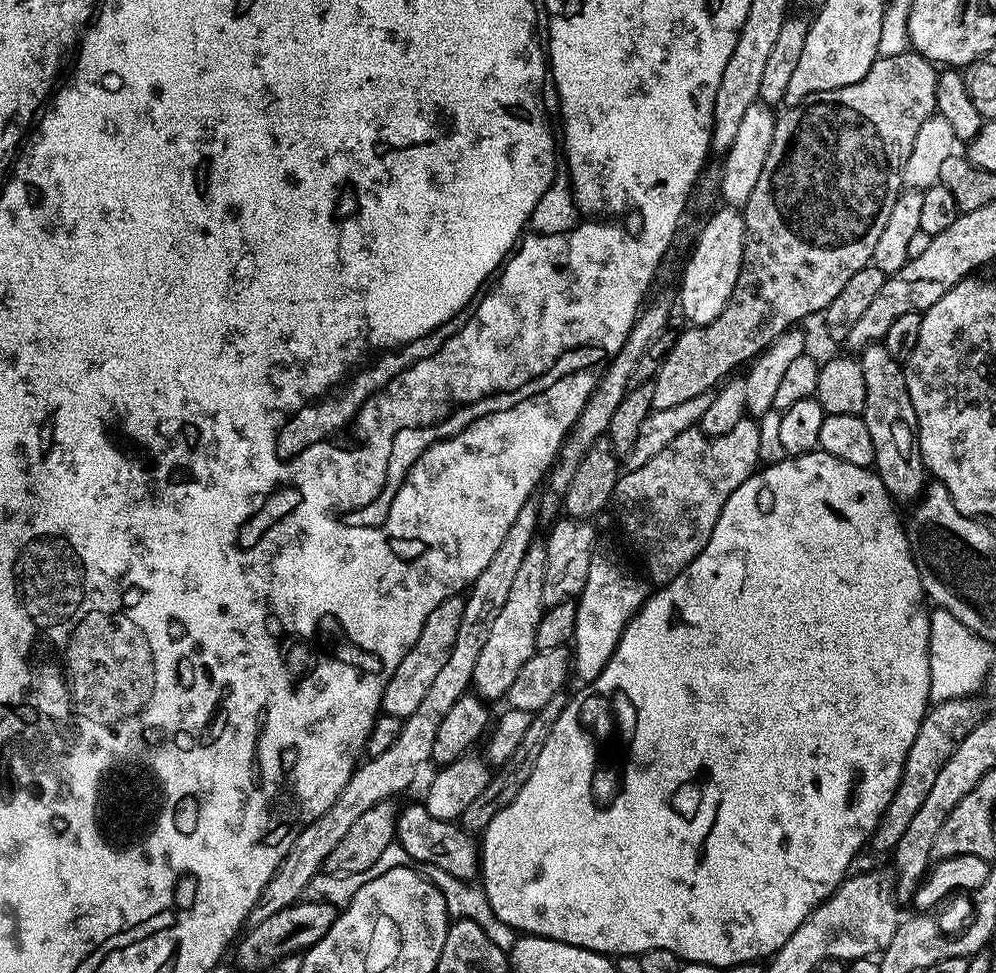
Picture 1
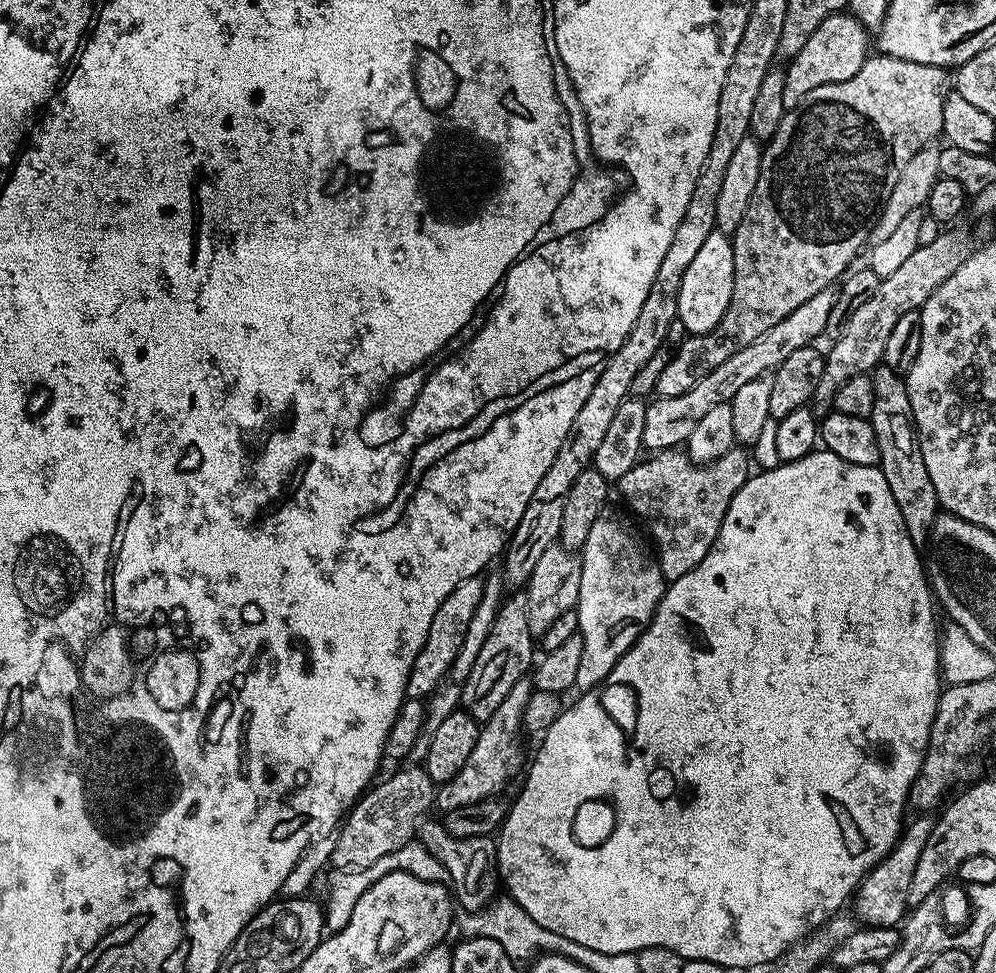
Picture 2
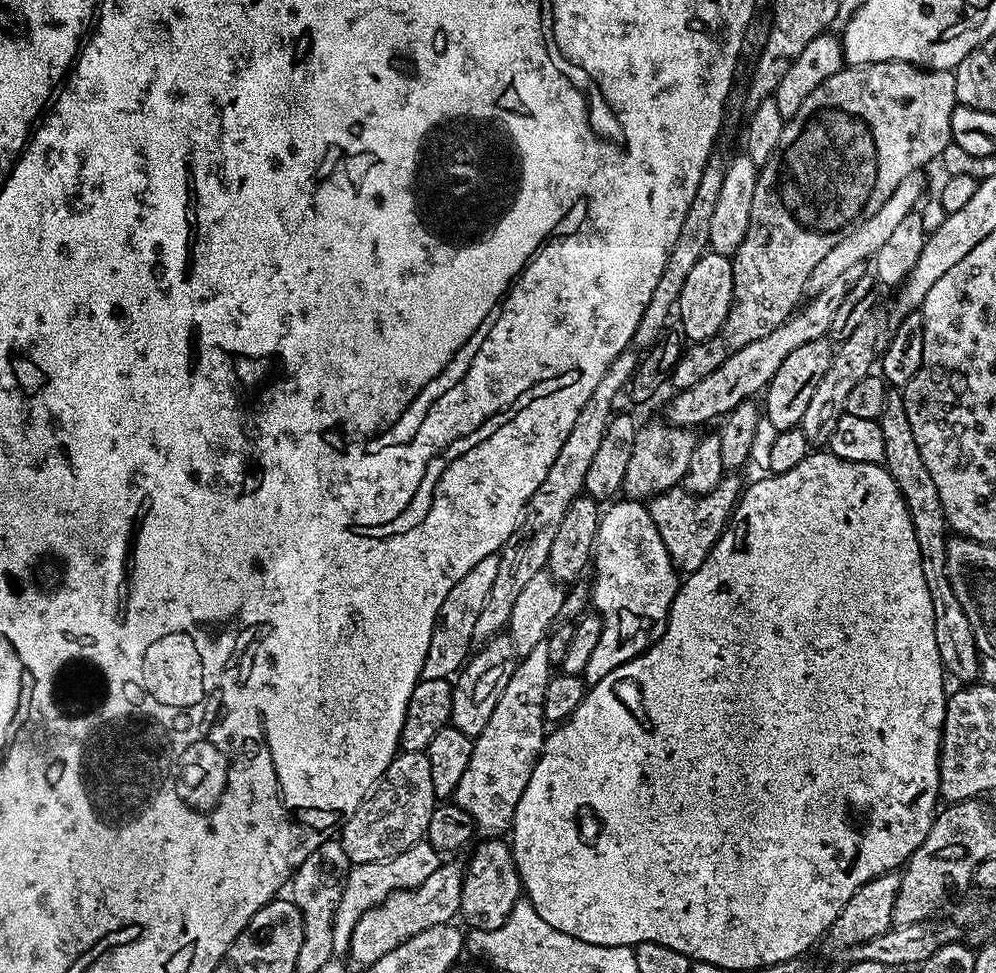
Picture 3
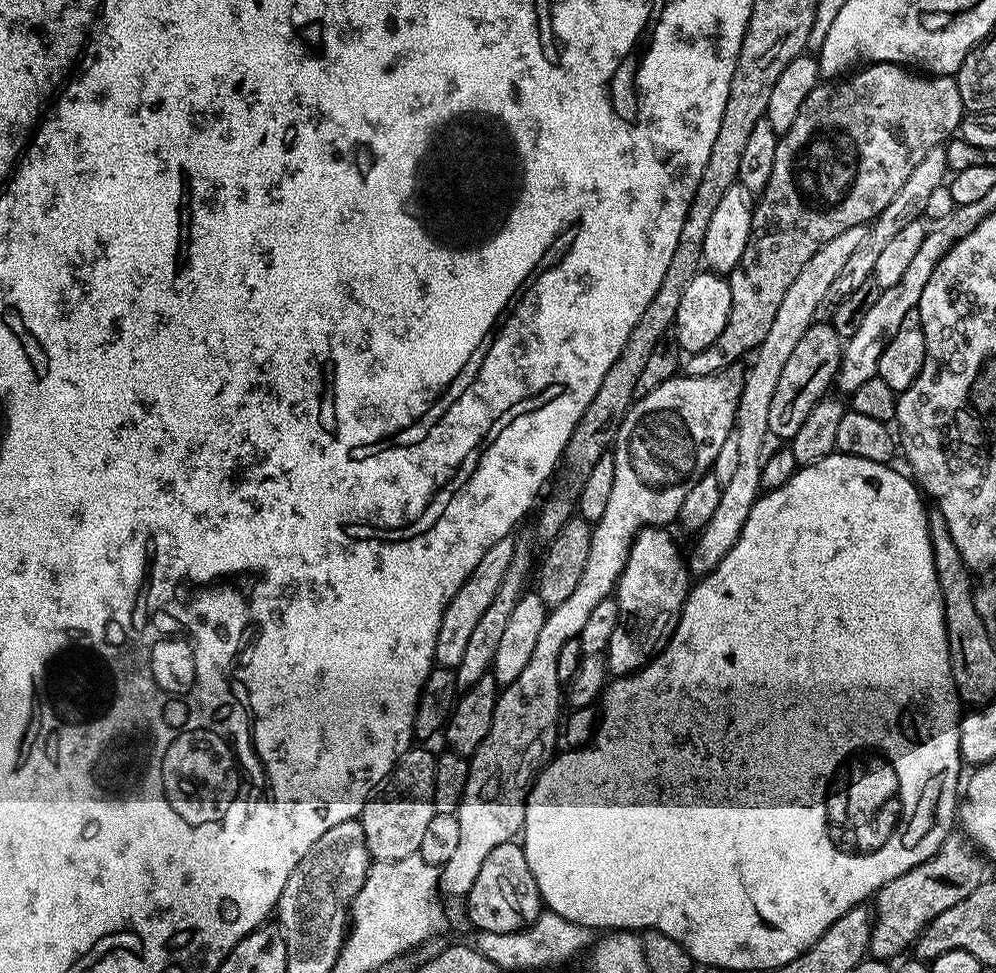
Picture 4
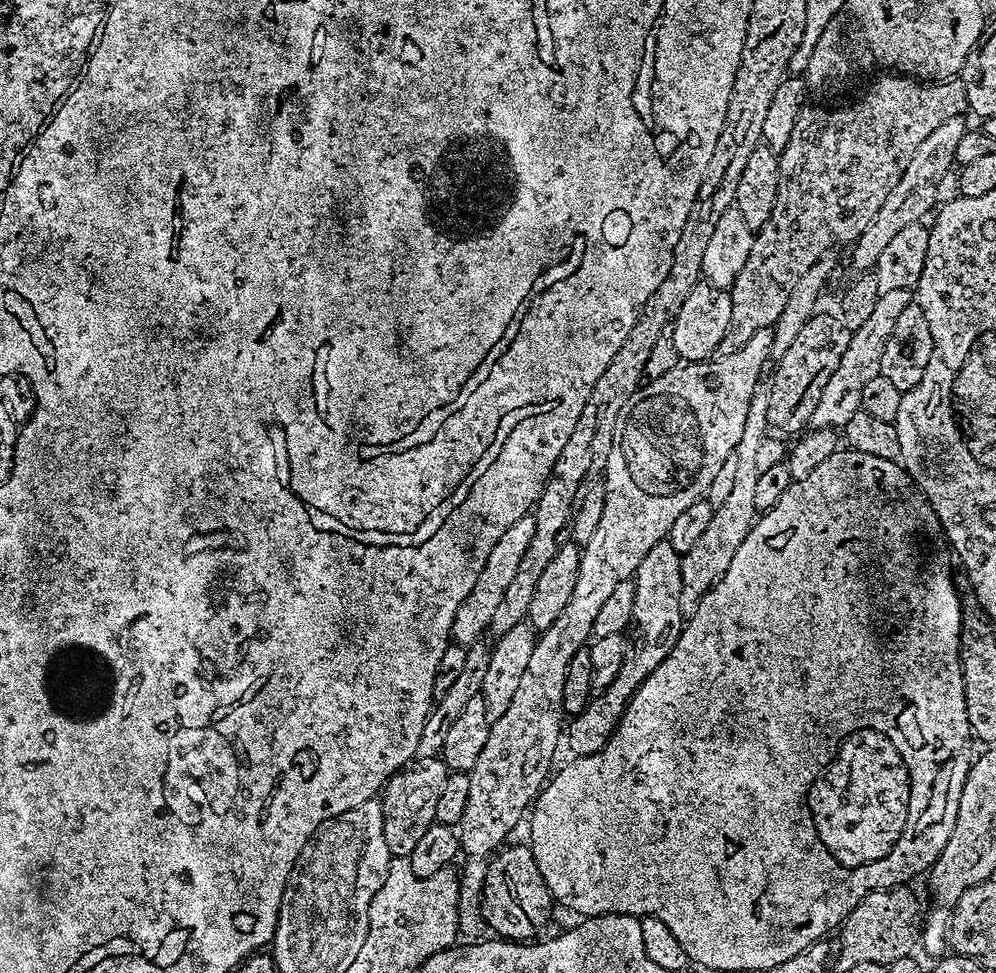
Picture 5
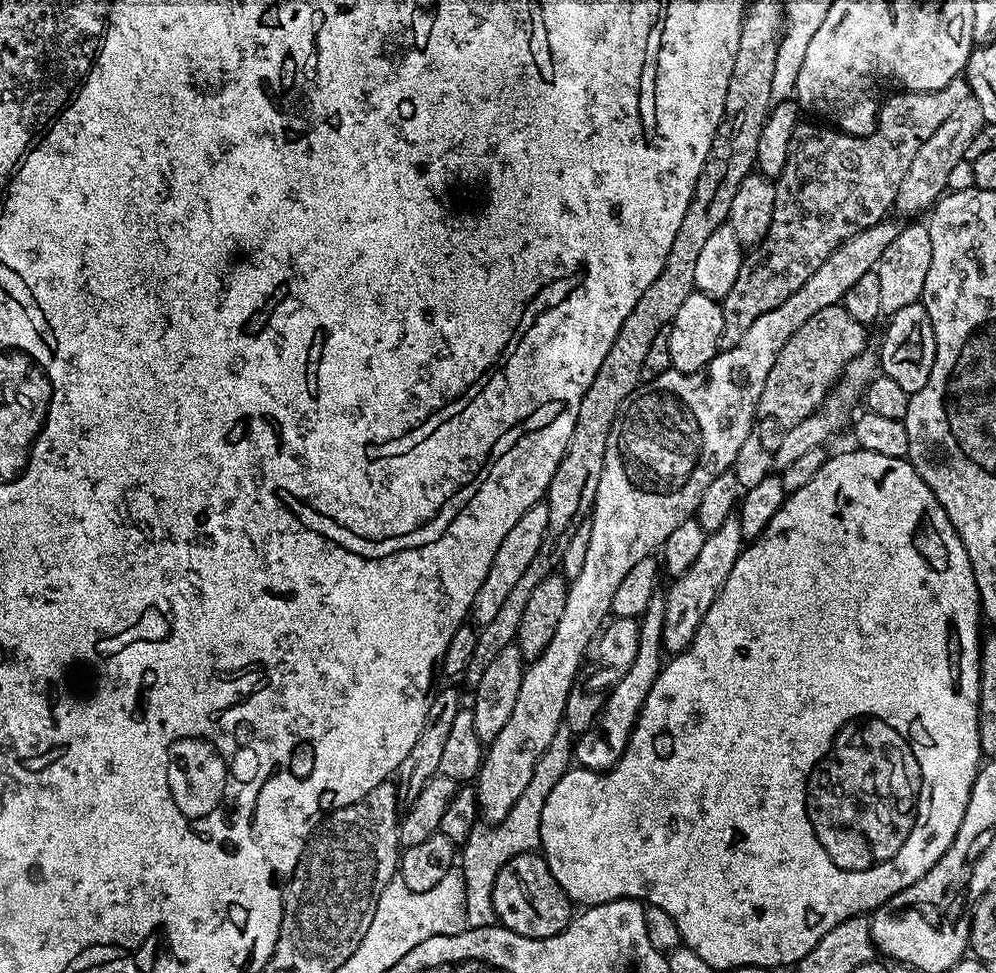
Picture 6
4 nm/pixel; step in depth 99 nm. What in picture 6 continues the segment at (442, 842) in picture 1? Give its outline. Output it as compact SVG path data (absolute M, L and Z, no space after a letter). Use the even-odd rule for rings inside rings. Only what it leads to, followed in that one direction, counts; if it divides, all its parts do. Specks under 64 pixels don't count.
M521 850L496 872L494 880L496 920L514 934L541 940L563 932L574 919L574 905L558 886L543 855L536 850Z

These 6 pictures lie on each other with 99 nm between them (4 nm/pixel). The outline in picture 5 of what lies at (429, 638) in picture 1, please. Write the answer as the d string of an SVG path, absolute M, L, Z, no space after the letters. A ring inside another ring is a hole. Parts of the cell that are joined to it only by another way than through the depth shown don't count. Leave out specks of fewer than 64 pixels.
M532 514L518 518L518 522L514 522L514 526L510 526L510 530L502 534L502 538L498 538L494 550L490 550L490 558L486 558L486 566L482 566L482 574L478 574L478 582L474 582L470 594L466 594L462 606L458 606L454 614L451 639L455 643L465 646L475 644L483 637L480 635L488 632L490 618L495 613L496 607L502 603L502 597L505 596L510 581L514 579L514 573L517 572L530 546L530 538L534 538L534 515Z

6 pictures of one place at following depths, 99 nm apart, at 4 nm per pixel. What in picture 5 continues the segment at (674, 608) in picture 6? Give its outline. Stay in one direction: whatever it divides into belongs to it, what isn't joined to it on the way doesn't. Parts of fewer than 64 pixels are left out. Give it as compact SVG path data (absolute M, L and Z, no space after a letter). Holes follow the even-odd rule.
M761 382L754 390L754 396L750 398L750 408L746 410L746 426L742 429L742 438L738 442L734 459L736 469L734 470L734 483L730 494L720 504L712 509L712 517L706 525L706 530L680 557L682 566L682 594L680 595L680 609L686 614L691 614L698 606L702 597L720 581L722 574L726 574L726 566L730 566L738 546L746 542L746 534L750 534L752 525L758 519L758 513L754 506L754 493L758 483L758 463L756 459L760 456L760 443L764 435L770 432L766 406L769 405L768 384Z

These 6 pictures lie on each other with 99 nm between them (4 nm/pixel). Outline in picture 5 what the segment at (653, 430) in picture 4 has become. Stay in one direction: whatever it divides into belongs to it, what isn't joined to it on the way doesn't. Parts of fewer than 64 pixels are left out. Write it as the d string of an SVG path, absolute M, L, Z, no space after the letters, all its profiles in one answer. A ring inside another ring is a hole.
M772 328L758 330L758 334L754 334L754 338L750 338L750 342L746 342L746 346L742 346L742 350L734 350L734 354L716 356L715 358L695 362L680 362L676 368L667 370L666 374L662 374L661 377L654 377L647 382L641 383L635 394L630 398L630 402L626 402L626 406L622 406L622 410L618 410L618 422L614 422L614 442L610 446L610 458L606 462L602 477L604 493L606 494L606 506L602 509L602 522L598 522L598 530L594 530L594 538L590 538L590 542L583 545L580 553L578 583L574 585L574 594L570 597L570 603L566 605L566 610L562 610L562 614L558 614L558 618L554 621L554 626L550 626L545 632L537 635L534 655L530 657L530 662L526 665L525 672L522 673L514 698L510 698L510 707L506 710L506 714L502 714L502 718L491 721L492 729L486 738L486 746L482 746L482 754L478 754L478 762L474 762L471 772L468 773L470 778L470 799L466 802L466 814L462 814L460 819L458 835L461 849L465 853L469 852L472 855L469 857L491 857L507 841L504 839L519 826L520 819L523 816L525 819L526 813L533 807L536 797L540 794L540 789L544 787L550 773L553 771L554 763L552 764L552 759L556 756L556 747L559 744L561 747L562 744L562 721L565 719L564 683L569 683L570 680L568 675L570 658L574 658L574 654L578 654L578 650L589 643L592 636L592 627L594 626L594 617L597 616L599 608L605 604L607 596L613 592L614 586L618 586L618 582L635 577L642 558L646 558L646 554L650 550L654 550L654 546L658 546L658 542L667 540L670 526L674 526L674 521L678 518L678 514L682 514L682 510L686 510L686 506L690 506L696 500L701 499L707 493L710 482L714 482L714 477L718 475L718 470L722 470L722 466L728 460L733 459L738 442L742 438L742 429L746 426L746 410L750 408L750 398L754 396L757 384L761 383L763 376L760 375L764 372L764 363L769 363L771 352Z

